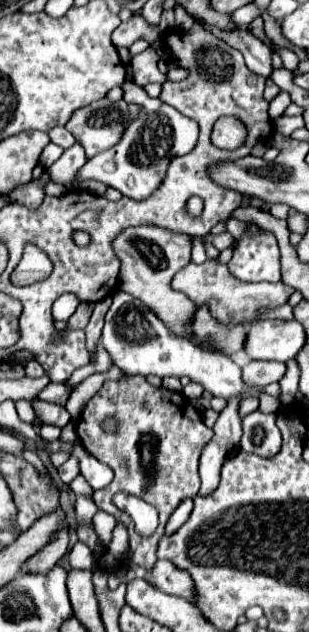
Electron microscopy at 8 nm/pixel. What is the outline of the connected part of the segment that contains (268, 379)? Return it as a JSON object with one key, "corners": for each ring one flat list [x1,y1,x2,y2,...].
{"corners":[[250,361,242,367,242,377,246,383,258,383,258,387,266,387,274,381,280,381,286,371,284,363,262,363,262,361]]}

